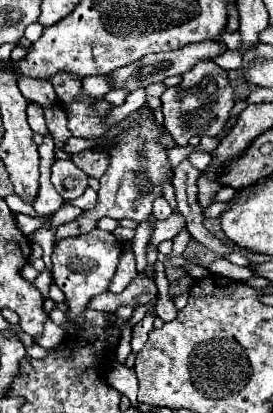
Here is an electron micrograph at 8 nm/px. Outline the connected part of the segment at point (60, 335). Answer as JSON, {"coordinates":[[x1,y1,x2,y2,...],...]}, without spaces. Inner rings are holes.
{"coordinates":[[46,320,44,332,38,338,34,338,34,342,42,348,56,348,62,344,62,340,64,340,64,330,56,326,52,320]]}

